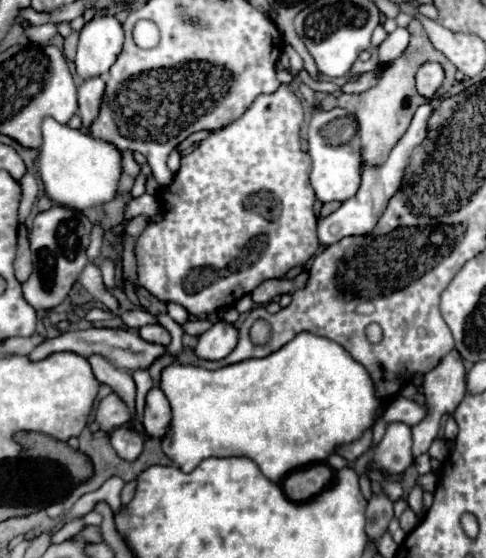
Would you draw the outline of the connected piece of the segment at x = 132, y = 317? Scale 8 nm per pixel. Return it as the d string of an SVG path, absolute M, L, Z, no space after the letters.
M144 309L122 311L122 313L120 313L120 319L124 321L124 325L126 325L128 329L140 329L140 327L144 327L144 325L148 325L148 323L156 323L156 317L150 315L148 311L144 311Z

